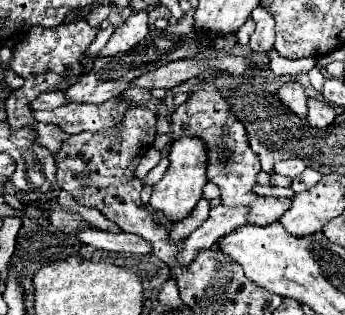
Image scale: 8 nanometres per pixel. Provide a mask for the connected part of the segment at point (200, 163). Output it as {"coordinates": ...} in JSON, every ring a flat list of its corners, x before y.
{"coordinates":[[180,136,170,146,170,164,164,172,162,180,152,188,150,206,154,210,162,210,164,216,168,216,172,222,182,220,188,216,188,212,196,206,196,202,202,198,202,188,208,182,206,180,206,144,202,140,196,140,196,136]]}

